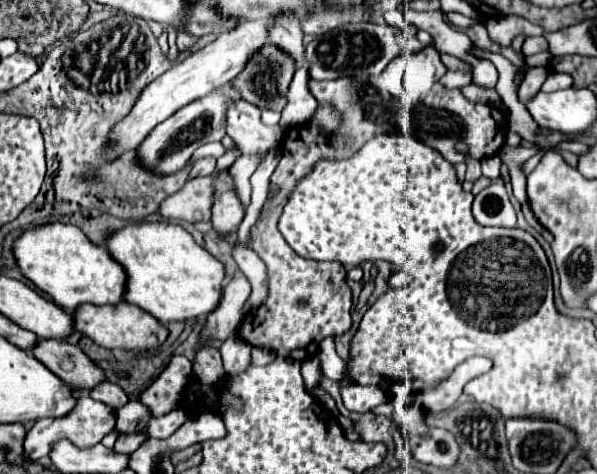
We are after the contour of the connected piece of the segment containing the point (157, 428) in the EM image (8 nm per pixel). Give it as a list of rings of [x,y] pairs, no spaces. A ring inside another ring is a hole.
[[[175,407],[173,411],[165,413],[165,415],[159,415],[159,417],[153,417],[145,431],[149,437],[155,437],[155,439],[167,439],[171,437],[177,427],[181,427],[185,421],[189,419],[189,413],[183,409],[183,407]]]

